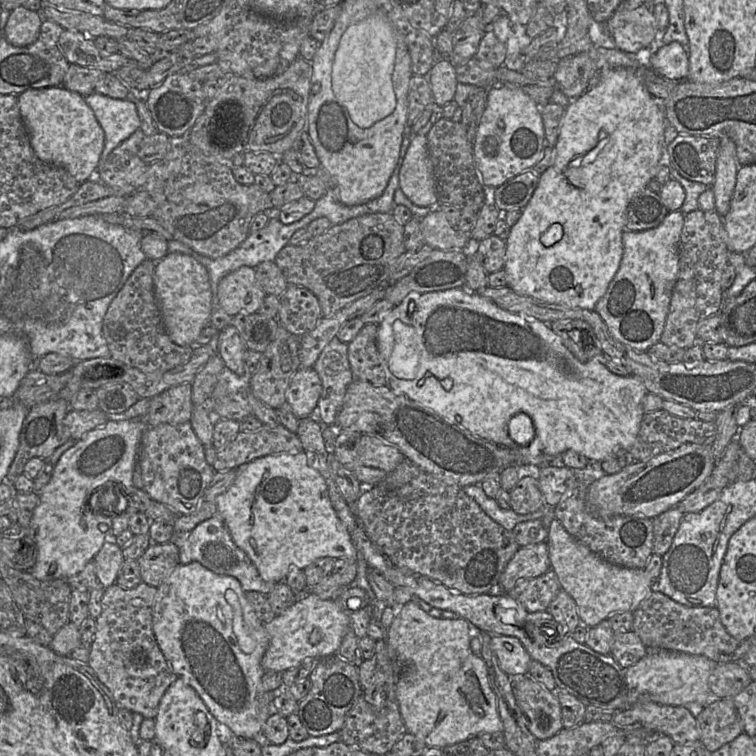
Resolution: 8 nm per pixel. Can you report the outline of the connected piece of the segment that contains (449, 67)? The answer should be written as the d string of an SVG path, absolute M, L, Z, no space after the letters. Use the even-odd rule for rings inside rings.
M439 57L429 71L429 84L436 103L443 107L454 99L456 91L455 66L448 58Z

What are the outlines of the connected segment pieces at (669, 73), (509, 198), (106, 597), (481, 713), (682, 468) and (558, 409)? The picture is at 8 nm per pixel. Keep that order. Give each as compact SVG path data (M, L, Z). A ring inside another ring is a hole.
M677 41L659 47L649 64L660 76L671 80L687 79L689 73L689 55Z
M528 169L495 188L495 205L502 212L523 209L537 187L539 176Z
M143 582L132 589L123 589L117 583L105 588L102 598L102 612L96 618L94 640L87 662L100 682L111 692L118 709L126 709L133 713L139 713L144 718L154 719L162 696L178 678L171 670L153 633L153 605L156 593L156 587Z
M416 598L401 606L388 628L386 646L389 657L402 666L396 684L396 698L406 731L422 740L427 747L442 749L482 733L503 732L497 698L490 686L487 666L482 657L473 654L470 642L473 627L463 618L437 619L424 612Z
M684 444L647 461L634 461L616 474L604 475L590 484L588 504L600 516L637 516L654 519L676 507L712 474L716 463L711 446Z
M467 287L452 288L428 293L411 292L400 304L395 305L378 325L377 346L382 367L387 375L388 386L396 395L405 395L420 405L430 408L440 417L467 429L472 435L493 442L509 449L522 447L515 443L508 432L510 419L518 413L526 413L530 416L537 436L542 445L542 452L550 456L562 456L567 450L574 450L590 461L602 462L619 450L629 451L634 445L641 422L645 414L642 401L648 390L643 381L635 376L620 376L612 373L596 357L581 362L563 344L549 324L533 317L512 313L499 307L493 300L481 294L469 291Z

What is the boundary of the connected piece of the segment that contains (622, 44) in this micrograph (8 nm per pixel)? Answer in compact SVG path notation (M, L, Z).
M641 5L633 10L618 7L606 21L606 28L615 48L626 53L637 53L639 50L649 47L654 39L658 41L660 32L651 7L648 5Z

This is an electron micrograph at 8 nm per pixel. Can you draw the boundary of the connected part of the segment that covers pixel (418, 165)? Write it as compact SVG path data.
M416 134L411 139L399 172L399 188L417 206L440 204L427 136Z

